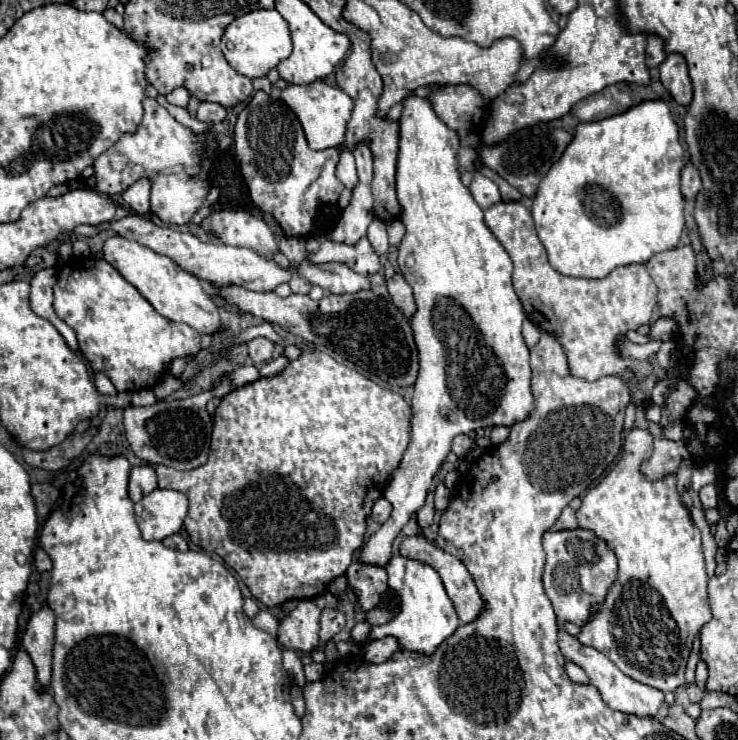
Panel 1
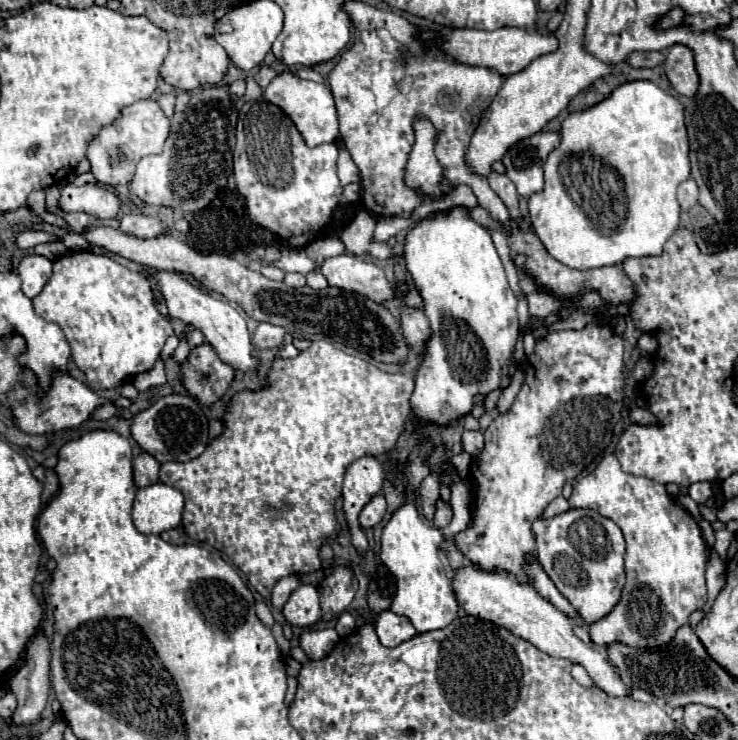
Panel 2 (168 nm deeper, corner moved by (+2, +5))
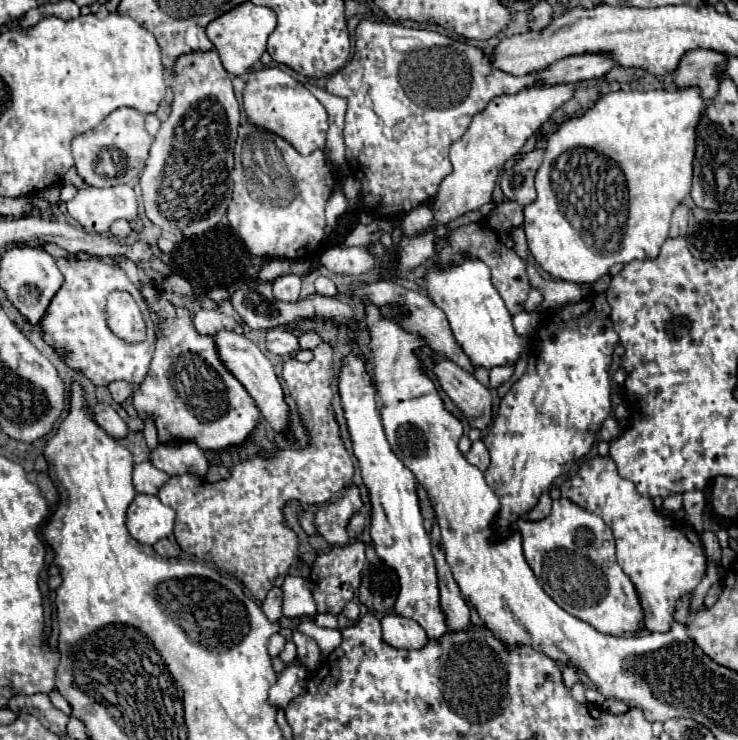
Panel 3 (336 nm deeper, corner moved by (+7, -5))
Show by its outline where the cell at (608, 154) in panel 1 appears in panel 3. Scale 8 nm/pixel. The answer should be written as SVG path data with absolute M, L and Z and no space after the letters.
M685 86L685 88L675 88L675 90L651 90L651 92L639 92L639 90L619 90L611 92L603 98L599 98L597 106L593 106L585 116L571 118L559 126L555 134L549 136L547 148L545 148L545 158L543 164L535 176L535 188L537 188L537 198L525 206L525 222L523 230L527 236L527 246L535 258L535 262L553 278L557 280L567 280L567 282L589 282L593 284L599 280L603 274L613 264L627 264L631 260L645 260L645 258L655 258L659 254L661 244L669 236L669 220L685 196L691 192L691 180L693 180L693 156L695 156L695 128L703 116L703 110L709 106L709 102L701 96L701 88L697 86Z

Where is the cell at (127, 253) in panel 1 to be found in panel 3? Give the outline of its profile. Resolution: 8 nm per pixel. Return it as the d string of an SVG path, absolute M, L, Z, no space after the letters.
M221 330L215 334L215 342L217 342L217 350L219 350L219 358L223 360L223 364L229 368L229 372L247 388L247 392L253 396L255 404L259 406L263 418L269 422L269 426L277 432L277 434L287 434L289 432L289 406L285 402L285 394L283 394L283 386L275 374L273 364L269 362L269 358L247 338L235 332L227 332Z

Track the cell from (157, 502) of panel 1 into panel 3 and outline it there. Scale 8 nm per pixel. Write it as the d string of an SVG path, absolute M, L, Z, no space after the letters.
M137 494L127 510L127 528L135 540L153 546L157 540L171 536L175 512L157 496Z

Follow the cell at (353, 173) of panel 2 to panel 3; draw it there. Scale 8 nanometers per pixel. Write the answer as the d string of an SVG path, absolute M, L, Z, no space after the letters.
M335 190L335 192L331 194L331 198L327 200L327 204L325 204L325 222L327 222L327 224L325 224L325 232L327 232L327 234L331 234L337 218L339 218L345 210L347 210L347 198L343 196L341 190Z

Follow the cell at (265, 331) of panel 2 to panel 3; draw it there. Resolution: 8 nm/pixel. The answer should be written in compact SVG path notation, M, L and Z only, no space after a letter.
M273 328L267 332L267 348L279 356L285 356L285 354L291 356L299 350L299 338L289 330Z

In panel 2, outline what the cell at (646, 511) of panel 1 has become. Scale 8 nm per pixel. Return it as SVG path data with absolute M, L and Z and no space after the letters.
M614 454L604 456L594 472L590 472L588 476L584 476L582 480L574 484L574 492L568 502L572 508L592 508L604 518L610 518L612 522L620 526L626 540L626 558L624 558L626 586L622 588L622 598L618 600L614 610L606 614L606 618L588 626L592 642L600 648L608 648L614 642L618 642L636 650L648 650L648 652L664 650L674 640L676 630L688 622L694 610L704 608L708 598L706 580L704 580L704 568L708 562L708 546L702 540L700 526L684 508L680 508L668 496L664 484L626 474L620 468L620 462Z

